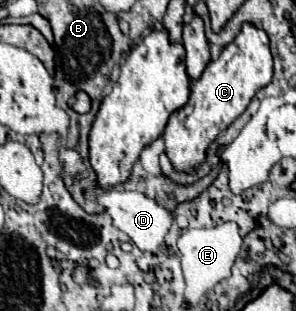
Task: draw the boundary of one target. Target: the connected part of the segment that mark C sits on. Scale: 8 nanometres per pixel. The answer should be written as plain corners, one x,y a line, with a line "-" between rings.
246,23
238,37
222,49
220,57
208,63
202,77
192,87
188,105
178,109
170,117
162,135
166,145
164,153
168,155
176,171
194,173
196,167
206,161
206,149
218,137
218,133
246,111
256,91
270,83
272,55
268,43
268,35
262,29
256,29
254,25

